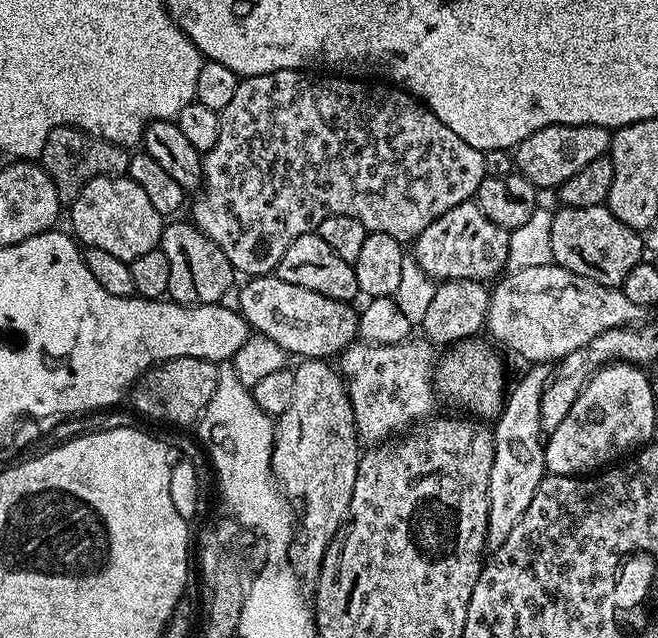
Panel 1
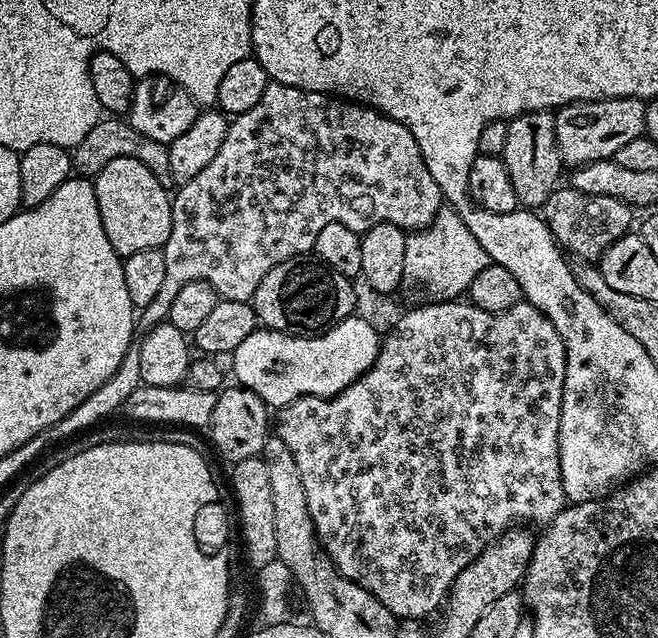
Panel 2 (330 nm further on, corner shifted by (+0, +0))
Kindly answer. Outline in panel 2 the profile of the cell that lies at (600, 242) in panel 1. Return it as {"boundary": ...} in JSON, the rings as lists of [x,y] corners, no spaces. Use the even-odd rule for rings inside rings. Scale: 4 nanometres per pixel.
{"boundary":[[[570,186],[557,187],[542,205],[542,219],[552,231],[552,239],[561,249],[572,251],[584,262],[595,261],[618,237],[633,227],[632,212],[633,209],[618,198],[586,194]]]}

